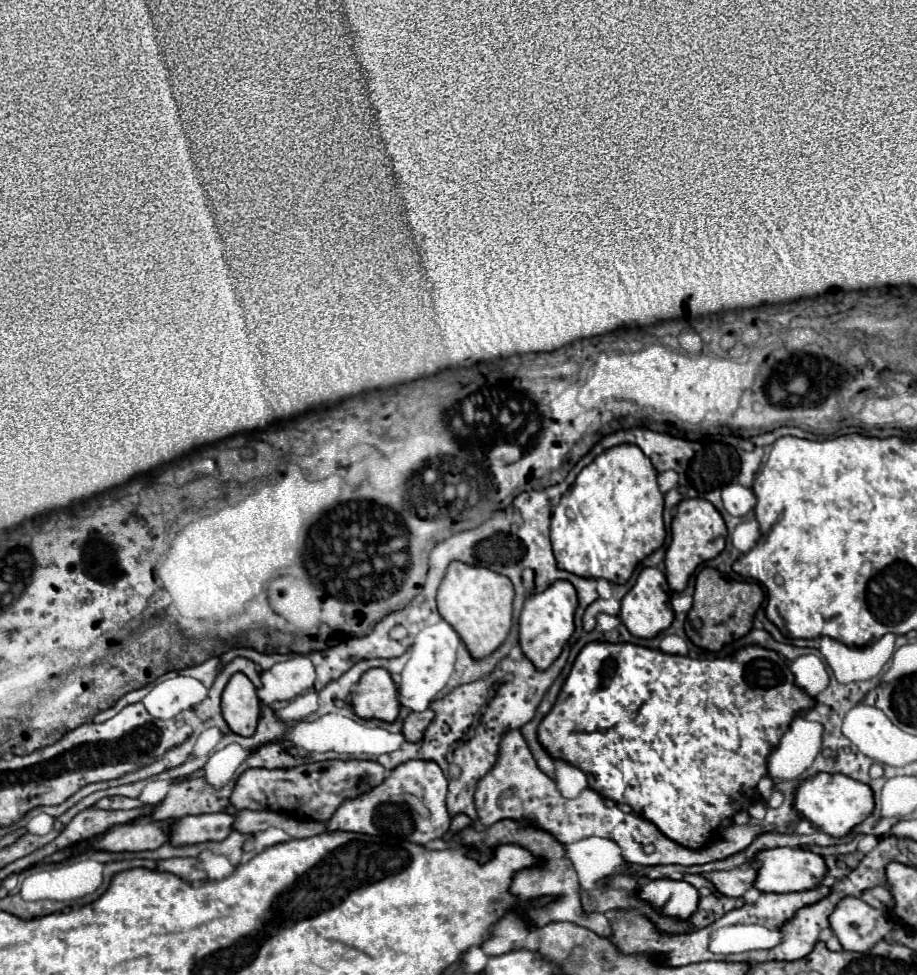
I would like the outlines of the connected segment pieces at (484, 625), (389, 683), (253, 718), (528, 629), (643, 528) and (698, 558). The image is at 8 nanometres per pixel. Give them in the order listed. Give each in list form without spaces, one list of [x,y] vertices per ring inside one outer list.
[[[458,561],[448,567],[436,597],[438,613],[456,629],[472,659],[488,657],[506,641],[512,627],[512,599],[514,589],[508,577],[500,577],[484,567],[460,565]]]
[[[370,669],[352,693],[352,709],[362,719],[396,721],[400,711],[398,687],[386,669]]]
[[[236,673],[222,693],[222,713],[230,731],[252,737],[260,719],[260,699],[256,687],[244,673]]]
[[[556,581],[546,591],[526,599],[520,615],[520,647],[528,661],[538,671],[546,671],[562,653],[570,635],[574,633],[574,611],[578,607],[576,589],[568,581]]]
[[[618,445],[616,449],[608,449],[598,455],[588,467],[584,467],[552,513],[550,541],[558,569],[584,579],[606,579],[610,583],[624,585],[632,577],[636,565],[650,553],[660,549],[666,539],[662,521],[664,495],[658,489],[656,477],[656,469],[648,461],[648,457],[644,457],[644,453],[636,449],[636,445]]]
[[[684,499],[680,501],[672,521],[672,541],[666,551],[666,579],[674,593],[682,593],[688,585],[690,575],[698,565],[714,559],[726,545],[726,525],[716,507],[706,499]]]

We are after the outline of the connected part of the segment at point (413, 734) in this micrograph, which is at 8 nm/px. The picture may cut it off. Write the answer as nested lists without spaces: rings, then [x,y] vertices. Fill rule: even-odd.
[[[426,709],[422,713],[410,713],[404,721],[404,737],[406,741],[410,743],[418,743],[422,737],[424,737],[424,731],[428,729],[428,725],[434,721],[434,711],[432,709]]]

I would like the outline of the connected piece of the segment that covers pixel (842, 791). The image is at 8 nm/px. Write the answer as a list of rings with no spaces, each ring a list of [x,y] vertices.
[[[818,773],[816,777],[810,777],[798,785],[794,807],[820,831],[832,837],[846,837],[858,823],[874,813],[874,793],[866,783],[850,779],[842,773]]]

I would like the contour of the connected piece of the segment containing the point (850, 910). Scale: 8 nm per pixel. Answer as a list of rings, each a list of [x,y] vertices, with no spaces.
[[[846,897],[830,915],[830,927],[846,951],[866,953],[892,931],[894,921],[862,899]]]

